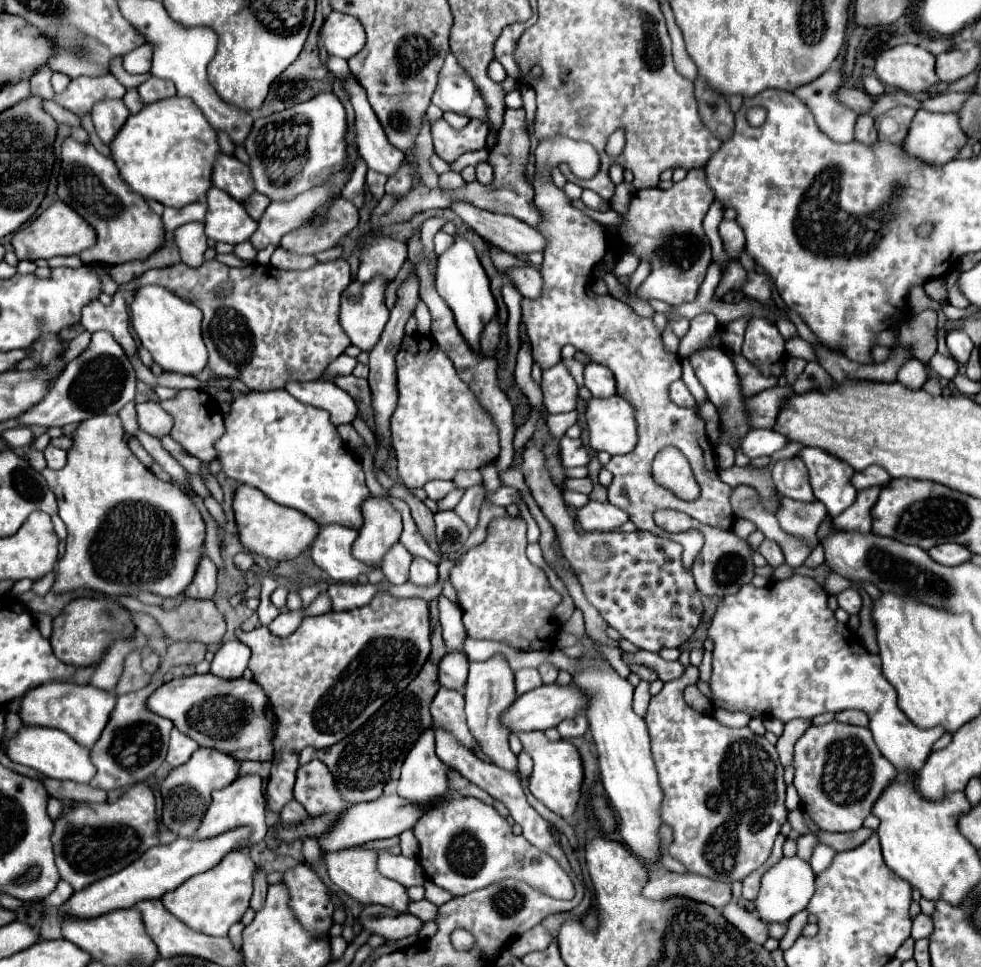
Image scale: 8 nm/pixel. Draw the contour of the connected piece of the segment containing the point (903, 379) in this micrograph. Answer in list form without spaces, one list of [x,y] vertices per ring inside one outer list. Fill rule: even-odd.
[[[906,361],[900,369],[898,369],[898,375],[896,375],[896,381],[902,383],[904,387],[912,389],[912,391],[918,391],[924,381],[926,381],[926,365],[922,361]]]

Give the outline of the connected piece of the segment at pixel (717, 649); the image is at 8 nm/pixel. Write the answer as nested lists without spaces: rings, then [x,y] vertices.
[[[794,575],[784,581],[774,581],[762,589],[752,583],[742,585],[738,593],[720,599],[716,613],[712,615],[708,639],[714,643],[710,689],[716,699],[716,707],[770,715],[786,723],[796,717],[812,719],[820,713],[844,709],[864,709],[870,717],[870,703],[878,701],[878,707],[870,717],[870,731],[880,753],[896,767],[898,773],[920,771],[932,751],[932,745],[944,735],[944,729],[918,729],[908,721],[896,703],[896,689],[882,675],[880,657],[868,653],[858,637],[844,623],[836,621],[834,611],[828,607],[828,595],[812,577]]]

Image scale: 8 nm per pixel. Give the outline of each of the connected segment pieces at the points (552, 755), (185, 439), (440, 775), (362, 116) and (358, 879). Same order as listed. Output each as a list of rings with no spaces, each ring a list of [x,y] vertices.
[[[542,731],[520,733],[520,735],[522,735],[522,741],[524,741],[524,749],[534,759],[534,771],[530,775],[532,795],[538,801],[542,801],[550,811],[568,819],[574,813],[576,803],[580,799],[580,785],[582,785],[582,777],[584,777],[582,775],[582,761],[580,761],[576,747],[570,741],[562,741],[562,739],[552,743],[544,737]]]
[[[192,389],[180,391],[174,399],[168,401],[160,401],[156,393],[148,391],[148,399],[162,405],[162,409],[174,417],[174,427],[170,431],[170,437],[178,441],[190,455],[198,457],[202,463],[210,463],[218,459],[214,443],[224,435],[224,417],[220,417],[220,407],[216,405],[214,399],[206,397],[204,391],[192,391]]]
[[[426,729],[402,765],[398,795],[418,807],[428,807],[448,793],[446,765],[434,753],[432,729]]]
[[[350,77],[348,81],[342,79],[342,81],[350,93],[350,103],[356,113],[360,157],[366,161],[368,169],[372,169],[376,173],[384,173],[384,175],[396,173],[398,167],[402,165],[404,157],[400,153],[400,149],[396,149],[384,135],[384,129],[366,99],[366,91],[362,89],[362,85],[358,85],[356,77]]]
[[[352,847],[352,849],[336,851],[336,853],[324,853],[324,859],[326,859],[332,883],[336,883],[344,893],[354,897],[356,901],[360,901],[364,905],[376,903],[376,905],[384,905],[384,907],[396,909],[398,913],[408,913],[410,897],[408,897],[406,887],[400,885],[398,881],[392,881],[392,879],[384,877],[376,869],[376,851],[362,849],[362,847]]]

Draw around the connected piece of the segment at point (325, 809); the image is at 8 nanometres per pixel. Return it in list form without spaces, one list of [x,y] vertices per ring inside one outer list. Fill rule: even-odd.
[[[316,757],[298,769],[294,799],[302,803],[312,817],[342,813],[348,809],[348,801],[340,797],[336,781],[332,781],[332,773],[328,773],[328,767]]]

